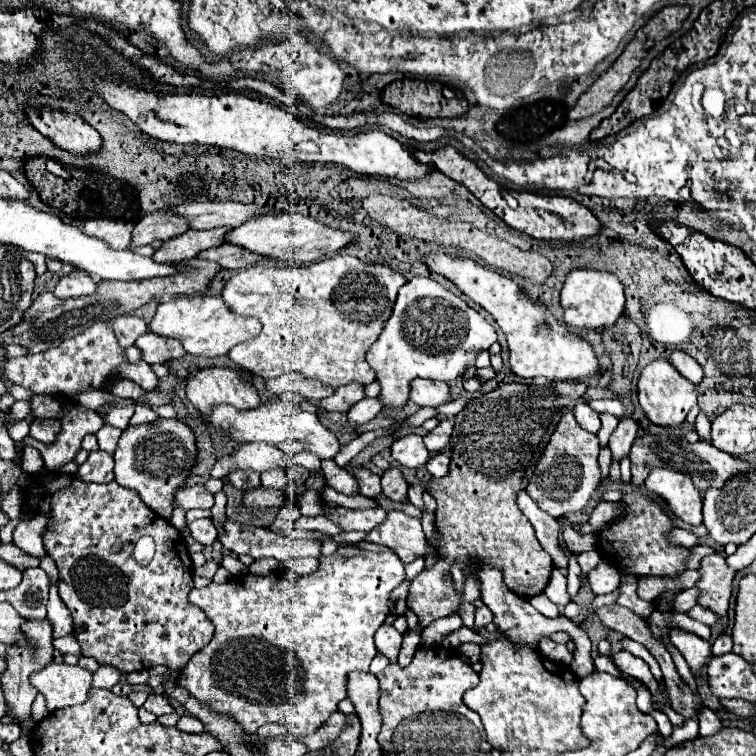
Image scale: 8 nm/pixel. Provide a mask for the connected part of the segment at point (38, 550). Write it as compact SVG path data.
M36 514L30 520L22 520L16 530L14 530L14 544L18 548L22 548L24 552L30 552L30 556L36 556L38 560L42 560L46 556L44 546L42 546L42 534L46 530L46 518Z

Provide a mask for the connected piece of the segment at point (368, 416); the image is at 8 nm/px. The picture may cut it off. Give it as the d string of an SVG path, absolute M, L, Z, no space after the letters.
M364 398L364 400L360 400L360 404L354 404L346 412L346 418L348 418L350 424L360 426L360 424L370 422L380 410L382 410L382 406L380 406L380 402L376 398Z

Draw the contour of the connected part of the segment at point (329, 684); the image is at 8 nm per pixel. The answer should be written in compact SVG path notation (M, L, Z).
M364 552L358 554L354 558L342 558L338 554L332 556L320 556L320 568L314 574L308 576L300 576L294 572L288 572L288 568L278 568L276 572L268 574L268 576L254 576L254 574L246 574L240 578L232 578L224 584L208 584L206 588L192 588L188 594L188 600L198 606L214 624L214 638L210 640L208 646L204 646L200 652L196 652L188 664L180 670L178 682L184 690L190 692L190 696L194 696L202 706L206 706L208 710L216 712L216 714L224 714L232 720L236 720L244 732L254 734L262 724L266 722L284 722L288 732L292 734L308 734L314 732L320 724L324 724L324 720L336 712L336 706L340 700L346 698L346 680L348 680L348 672L352 670L368 670L372 658L376 656L374 652L374 632L384 624L386 616L388 616L388 594L404 580L404 564L402 560L394 554L394 552Z

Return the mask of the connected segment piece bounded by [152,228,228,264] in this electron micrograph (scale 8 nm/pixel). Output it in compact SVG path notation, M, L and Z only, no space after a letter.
M212 228L212 230L188 230L180 236L174 236L172 240L166 240L162 248L158 248L152 256L158 264L180 264L184 260L196 258L200 250L216 248L222 244L224 234L228 228Z

